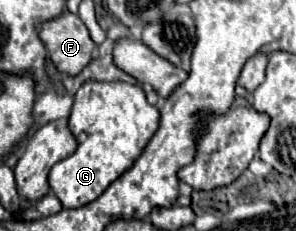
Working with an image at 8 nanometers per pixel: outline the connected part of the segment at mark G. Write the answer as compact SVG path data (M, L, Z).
M87 82L73 102L69 130L79 146L75 154L57 162L49 174L49 184L63 208L81 208L99 198L105 188L133 166L159 126L159 110L145 98L141 86L127 82Z

